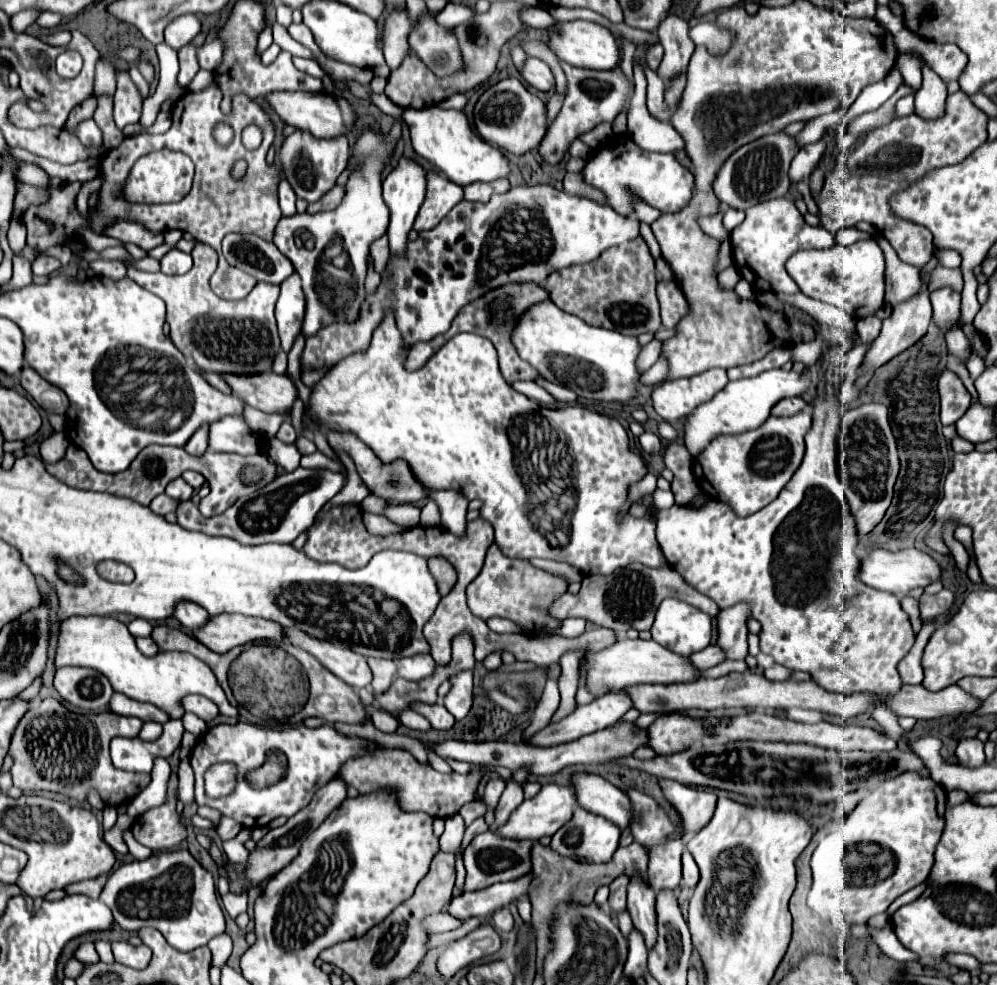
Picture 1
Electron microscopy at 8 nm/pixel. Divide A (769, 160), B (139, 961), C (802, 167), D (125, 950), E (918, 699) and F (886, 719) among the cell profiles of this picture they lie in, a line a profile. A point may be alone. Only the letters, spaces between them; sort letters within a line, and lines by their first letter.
A
B D
C
E
F

